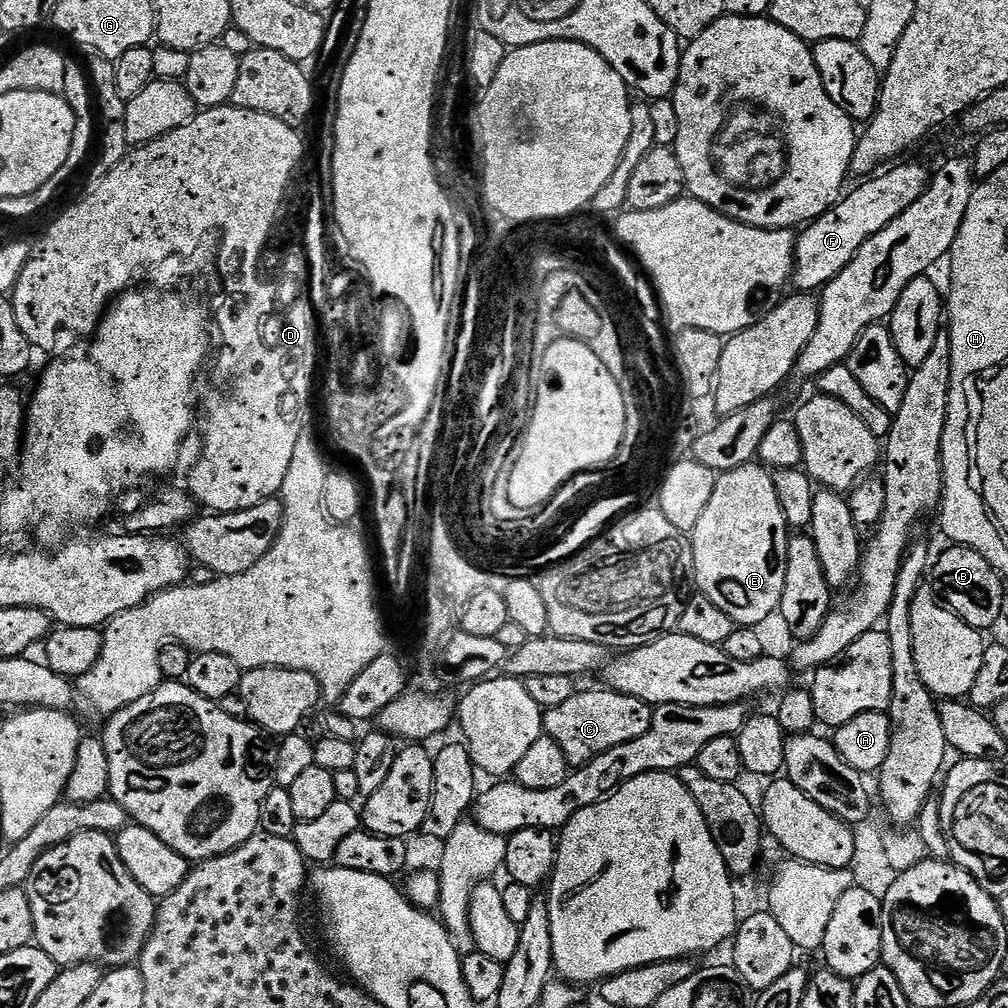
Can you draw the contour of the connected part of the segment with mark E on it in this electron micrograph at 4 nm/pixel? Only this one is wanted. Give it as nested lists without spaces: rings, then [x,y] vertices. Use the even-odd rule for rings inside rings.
[[[753,462],[737,468],[721,471],[716,478],[714,494],[710,494],[710,502],[706,510],[702,510],[702,518],[698,518],[698,526],[690,534],[692,546],[692,570],[695,583],[700,584],[699,591],[714,606],[720,607],[738,626],[760,626],[763,620],[777,615],[782,586],[786,586],[786,546],[790,529],[782,514],[782,506],[778,506],[778,494],[774,490],[772,472]]]

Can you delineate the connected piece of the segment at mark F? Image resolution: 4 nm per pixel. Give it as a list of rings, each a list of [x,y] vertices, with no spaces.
[[[899,164],[892,166],[897,168],[884,170],[889,172],[881,171],[865,179],[861,188],[854,189],[852,193],[849,191],[826,214],[813,220],[797,235],[794,284],[799,291],[812,294],[823,289],[825,284],[842,274],[844,267],[869,238],[878,234],[878,230],[890,226],[898,214],[910,210],[910,206],[922,198],[930,183],[930,172],[920,164]]]

